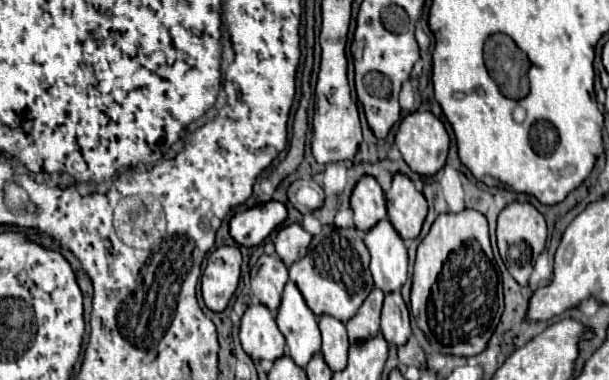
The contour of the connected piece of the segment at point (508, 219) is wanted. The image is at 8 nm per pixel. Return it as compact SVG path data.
M512 202L498 216L498 250L508 268L508 272L516 278L518 284L526 286L528 278L534 270L534 260L546 246L546 220L530 202Z

